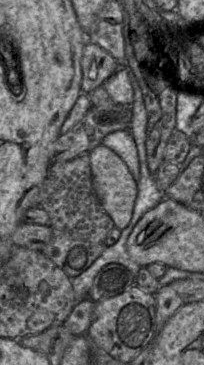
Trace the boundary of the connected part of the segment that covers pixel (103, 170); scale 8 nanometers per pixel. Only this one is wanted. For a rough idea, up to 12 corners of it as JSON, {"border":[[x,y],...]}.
{"border":[[103,144],[89,152],[92,186],[123,230],[138,186],[125,162]]}

